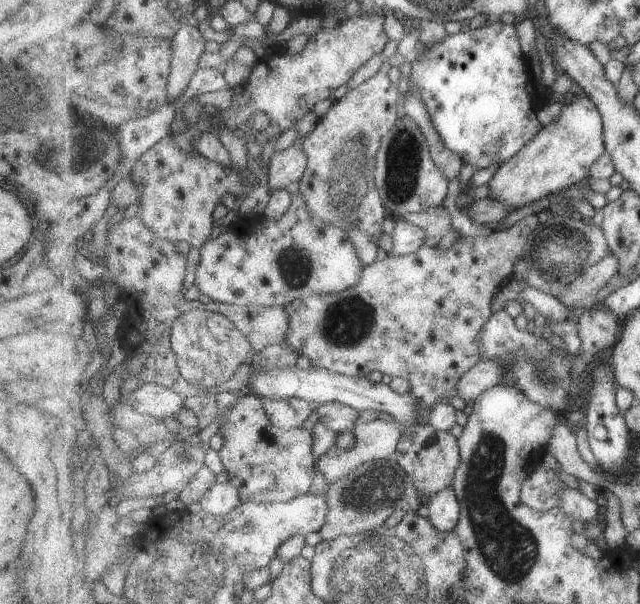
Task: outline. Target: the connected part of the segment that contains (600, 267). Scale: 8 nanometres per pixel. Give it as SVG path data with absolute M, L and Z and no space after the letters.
M610 253L601 262L589 267L581 276L577 276L558 299L569 309L592 309L597 302L603 302L598 300L598 295L618 274L619 261Z

